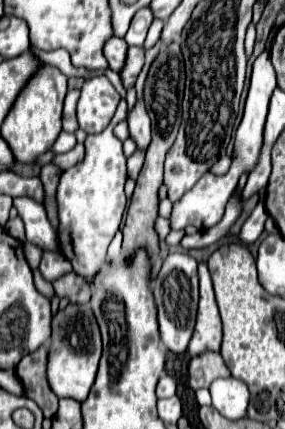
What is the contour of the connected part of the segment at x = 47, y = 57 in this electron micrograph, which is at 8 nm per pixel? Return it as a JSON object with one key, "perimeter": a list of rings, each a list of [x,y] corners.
{"perimeter":[[[30,46],[30,51],[34,53],[37,57],[40,57],[44,63],[50,64],[58,68],[62,73],[64,73],[68,78],[71,77],[82,77],[84,79],[89,79],[94,76],[103,75],[105,70],[87,70],[85,68],[76,68],[71,64],[70,54],[63,48],[45,52]]]}

